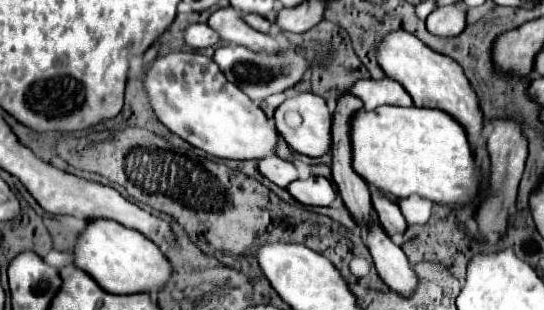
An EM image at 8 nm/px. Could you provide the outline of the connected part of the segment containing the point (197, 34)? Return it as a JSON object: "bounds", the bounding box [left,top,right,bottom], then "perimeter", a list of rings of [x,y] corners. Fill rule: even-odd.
{"bounds":[183,24,221,50],"perimeter":[[[191,24],[185,28],[183,32],[183,38],[185,38],[185,44],[193,50],[201,50],[201,48],[209,48],[209,46],[215,46],[221,42],[219,34],[209,28],[207,24]]]}

